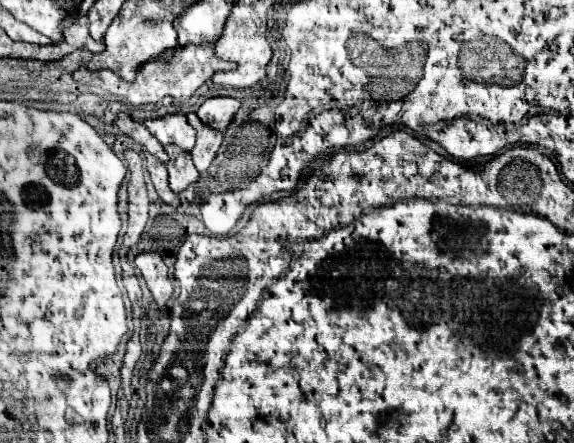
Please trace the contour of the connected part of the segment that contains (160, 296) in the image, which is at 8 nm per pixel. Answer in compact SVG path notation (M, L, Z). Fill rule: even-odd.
M143 251L136 255L135 265L140 268L148 288L154 294L154 300L160 308L166 306L168 298L172 296L172 280L168 278L168 268L160 254L154 251Z

